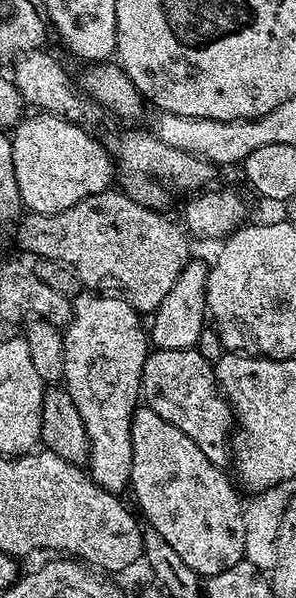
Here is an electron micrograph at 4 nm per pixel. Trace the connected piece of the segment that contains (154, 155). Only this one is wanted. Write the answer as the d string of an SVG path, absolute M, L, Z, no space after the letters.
M133 130L130 134L125 134L117 142L117 154L115 150L115 178L119 183L121 181L120 189L131 200L142 202L144 206L150 208L161 208L165 202L165 186L161 182L170 182L177 190L189 190L188 192L197 192L202 189L205 177L208 176L210 167L206 165L202 159L195 154L188 154L179 148L171 148L158 138L152 132L140 134L139 131Z

